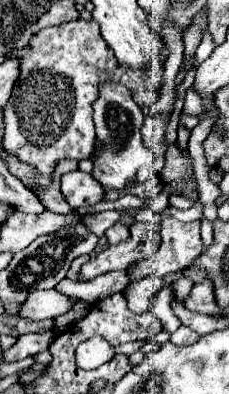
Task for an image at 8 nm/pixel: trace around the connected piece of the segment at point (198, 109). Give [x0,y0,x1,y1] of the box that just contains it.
[183,88,204,116]

